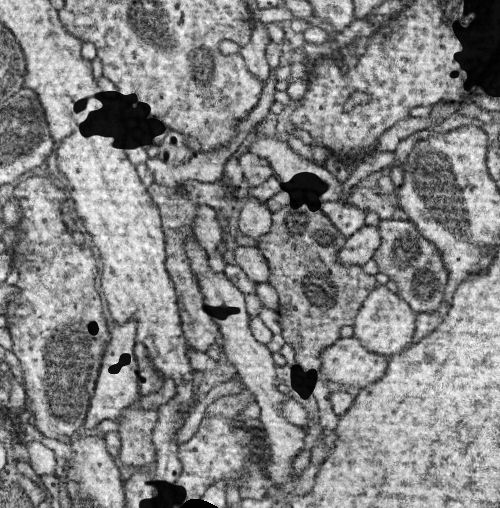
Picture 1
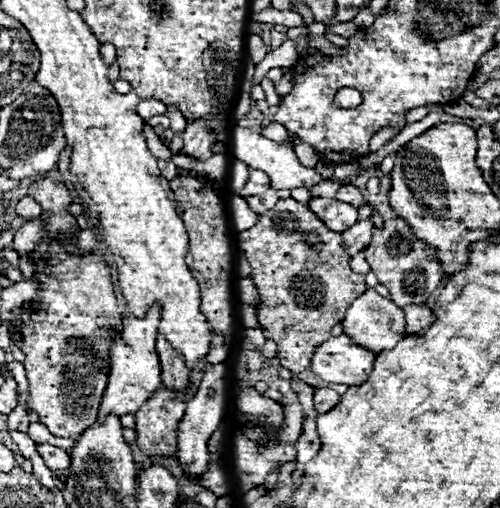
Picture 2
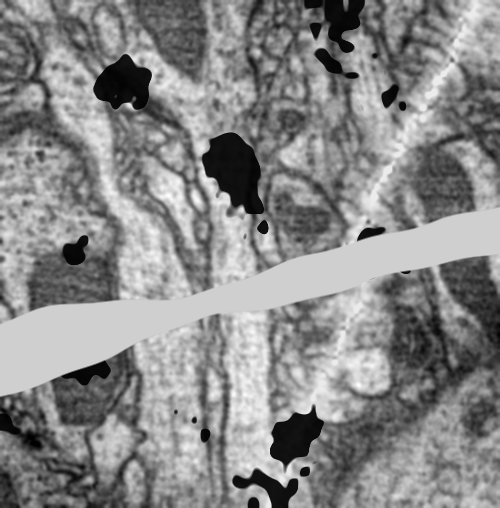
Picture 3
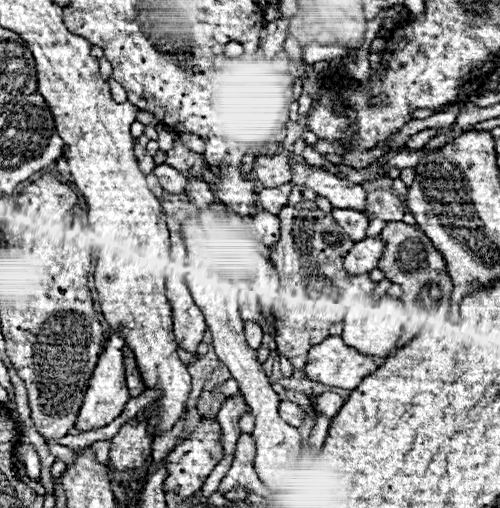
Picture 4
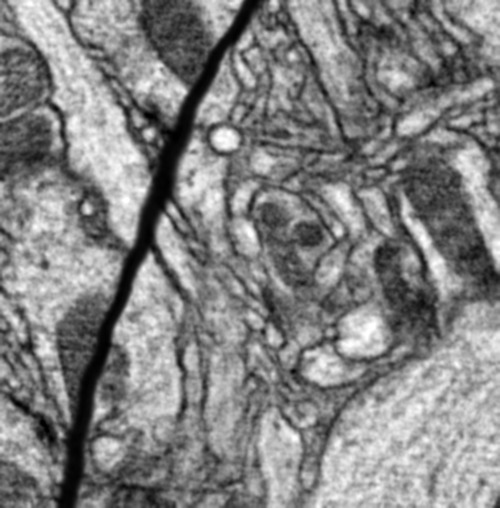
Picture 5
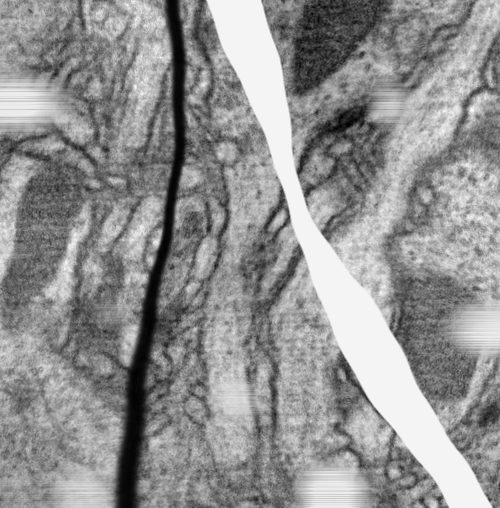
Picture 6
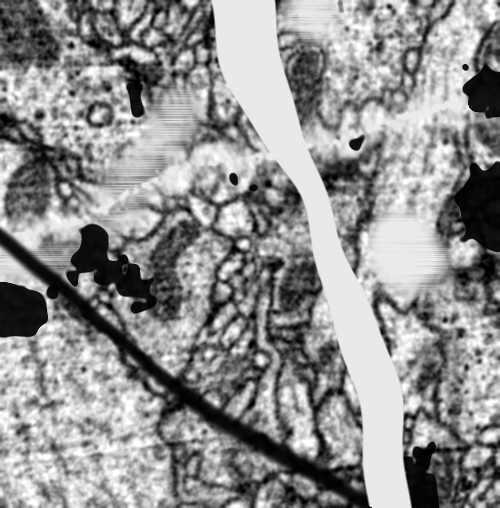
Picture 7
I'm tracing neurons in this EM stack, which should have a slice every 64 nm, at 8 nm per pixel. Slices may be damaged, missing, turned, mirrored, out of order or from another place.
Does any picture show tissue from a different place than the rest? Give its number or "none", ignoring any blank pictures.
none

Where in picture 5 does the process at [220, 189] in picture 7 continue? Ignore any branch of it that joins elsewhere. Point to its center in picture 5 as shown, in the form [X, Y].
[261, 164]

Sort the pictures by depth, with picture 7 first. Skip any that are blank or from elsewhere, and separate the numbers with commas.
7, 2, 1, 4, 5, 6, 3

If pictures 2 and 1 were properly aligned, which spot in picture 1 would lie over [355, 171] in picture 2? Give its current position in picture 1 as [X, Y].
[365, 170]

